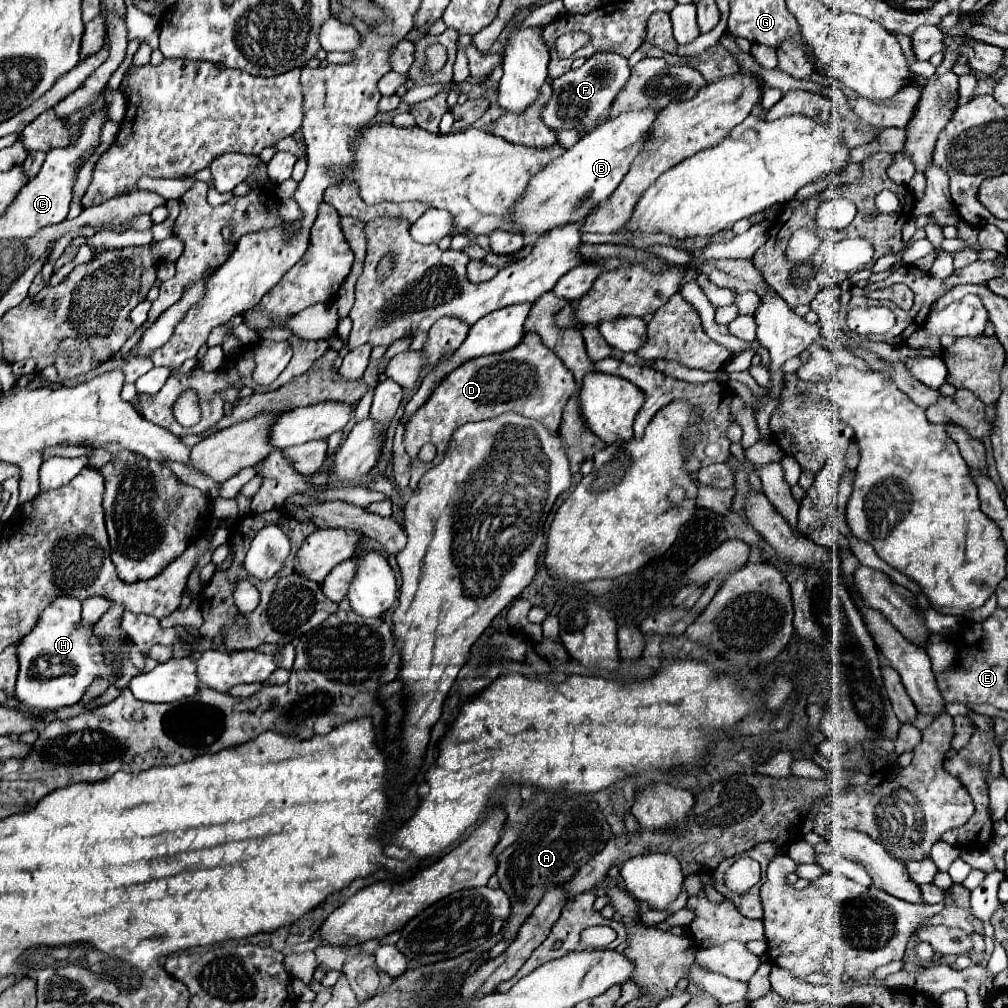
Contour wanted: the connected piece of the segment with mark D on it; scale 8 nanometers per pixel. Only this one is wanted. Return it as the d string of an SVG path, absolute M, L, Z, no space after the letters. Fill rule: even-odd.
M528 331L522 341L508 353L476 357L462 363L436 385L428 401L416 413L412 413L408 423L404 425L404 447L406 453L412 457L410 487L416 489L420 477L444 459L450 435L460 425L468 421L492 419L506 411L514 411L524 417L542 421L550 431L558 431L564 405L574 391L576 383L572 373L558 359L558 355L542 343L540 335L536 335L534 331ZM426 443L436 445L436 457L430 463L418 461L418 451Z

